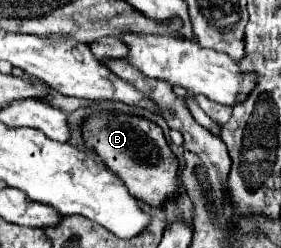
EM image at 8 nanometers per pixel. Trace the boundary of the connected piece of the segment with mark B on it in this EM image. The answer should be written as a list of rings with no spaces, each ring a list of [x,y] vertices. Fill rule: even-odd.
[[[96,113],[82,125],[82,137],[86,145],[92,147],[98,157],[110,169],[114,169],[114,173],[118,173],[130,195],[136,199],[146,201],[150,207],[158,207],[180,195],[178,159],[168,147],[162,129],[156,123],[142,117]]]

